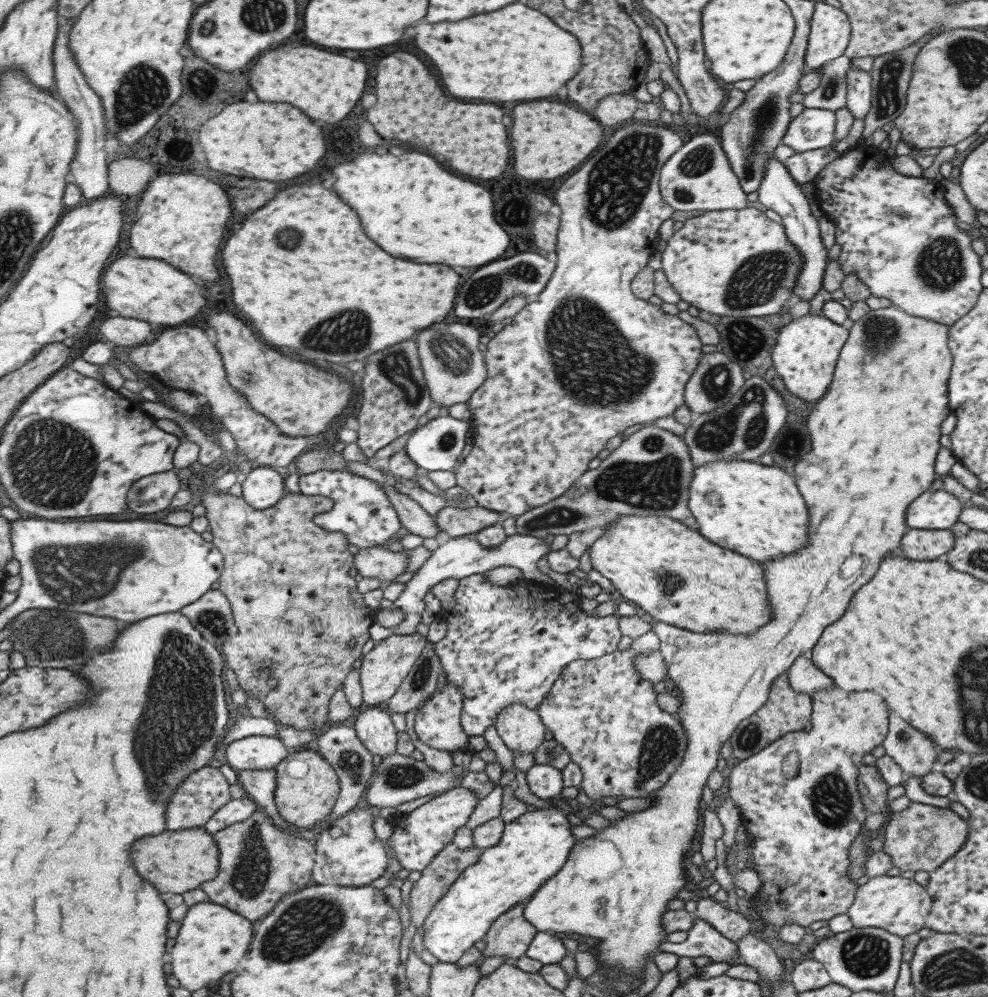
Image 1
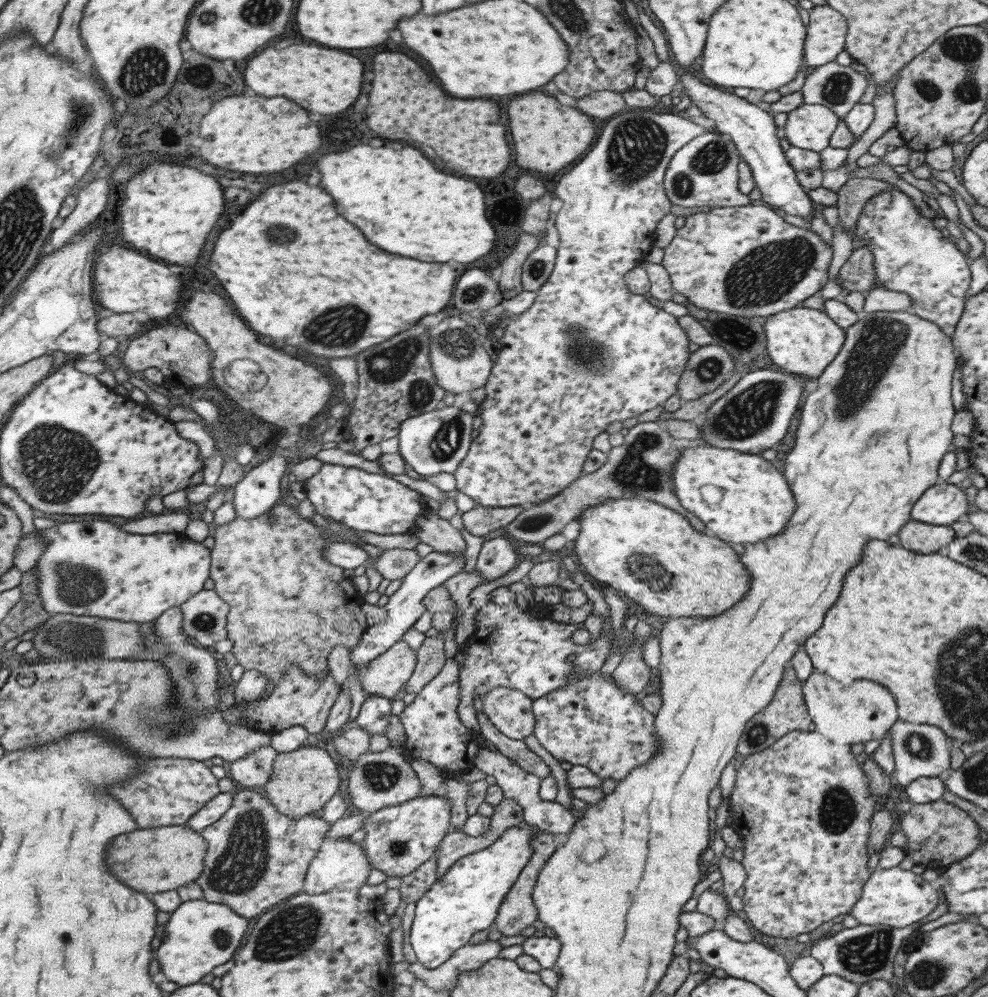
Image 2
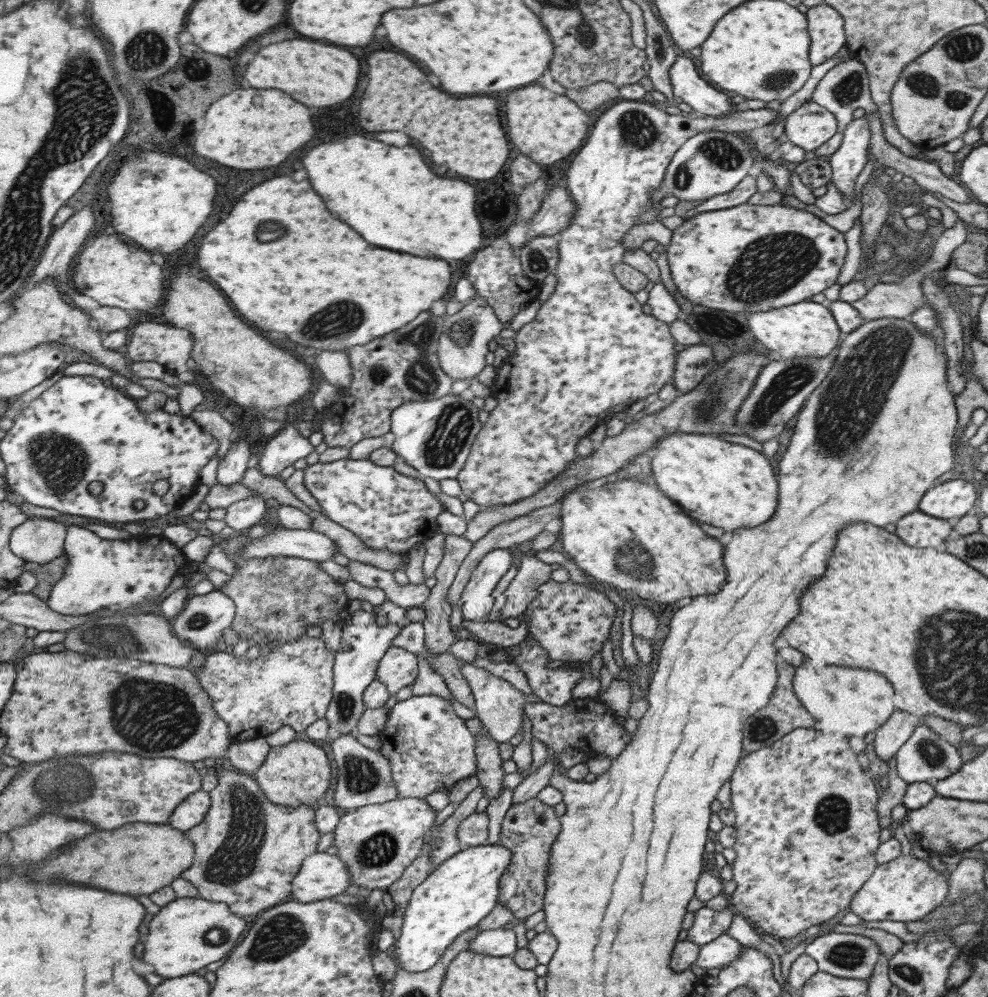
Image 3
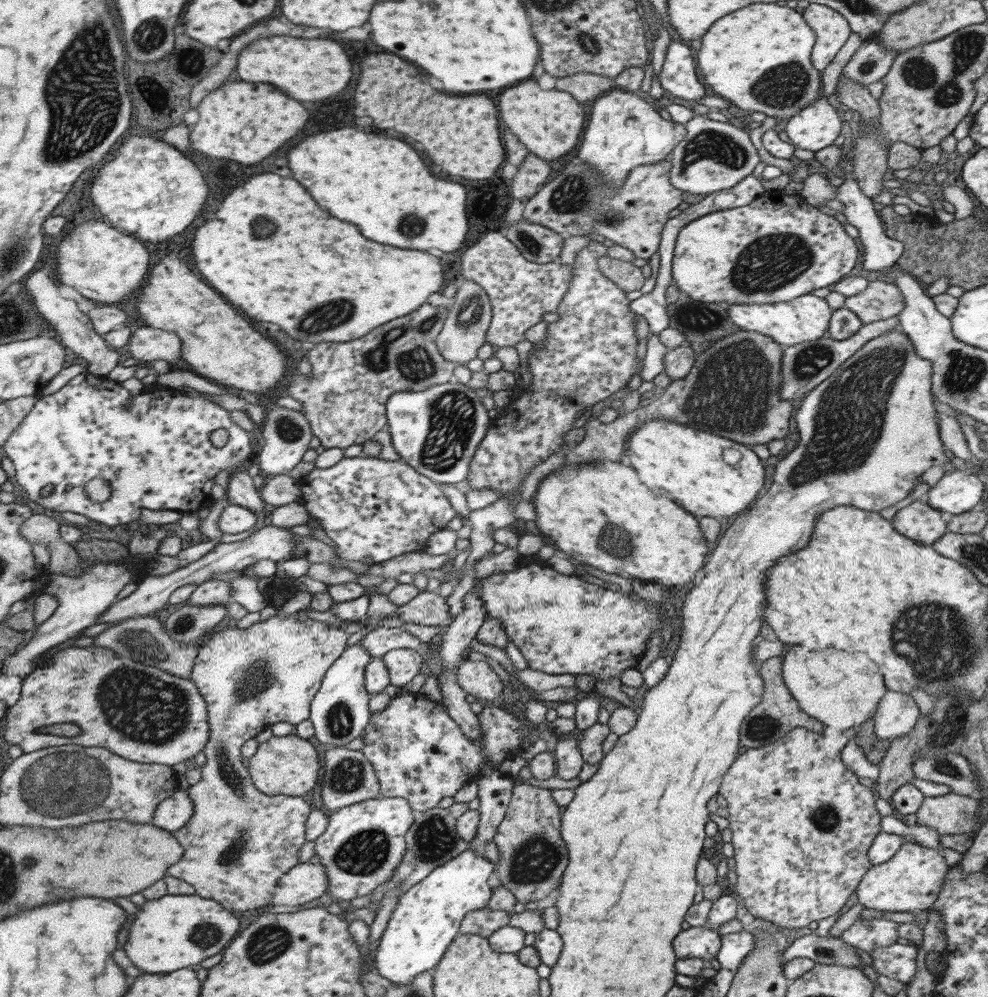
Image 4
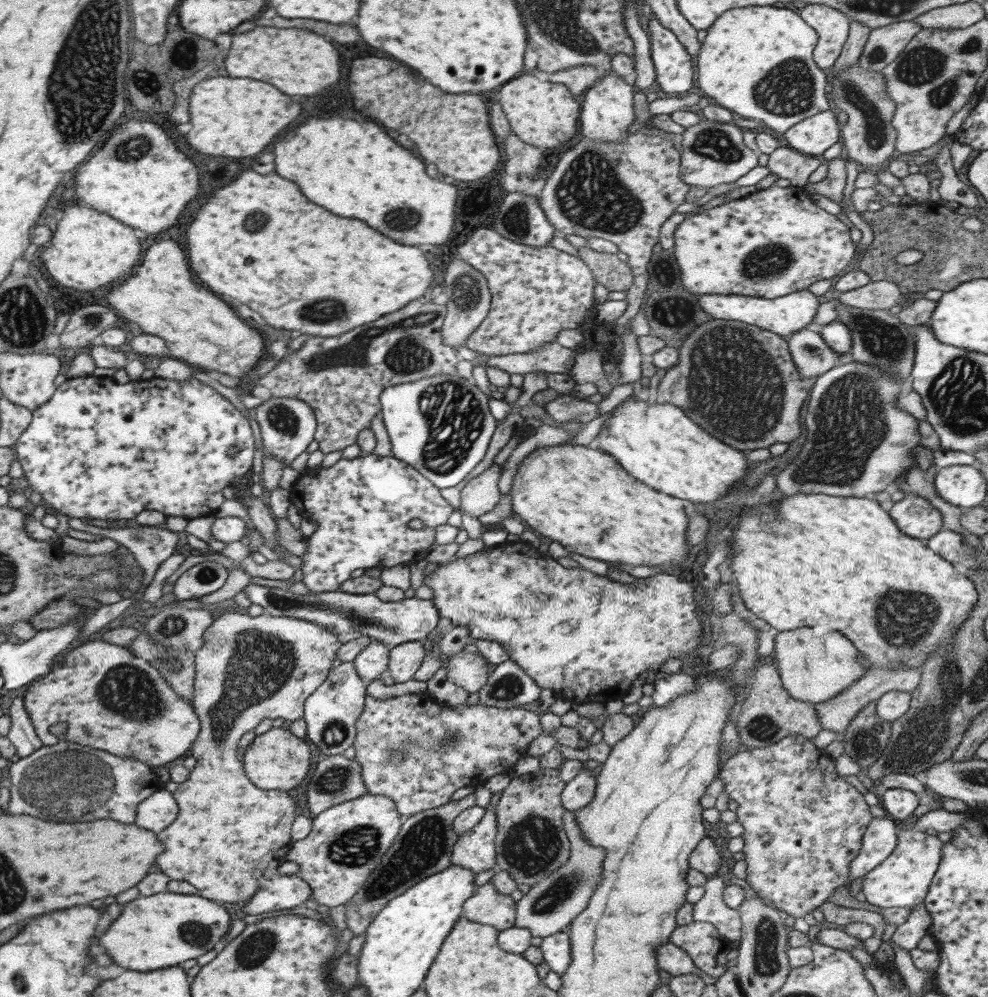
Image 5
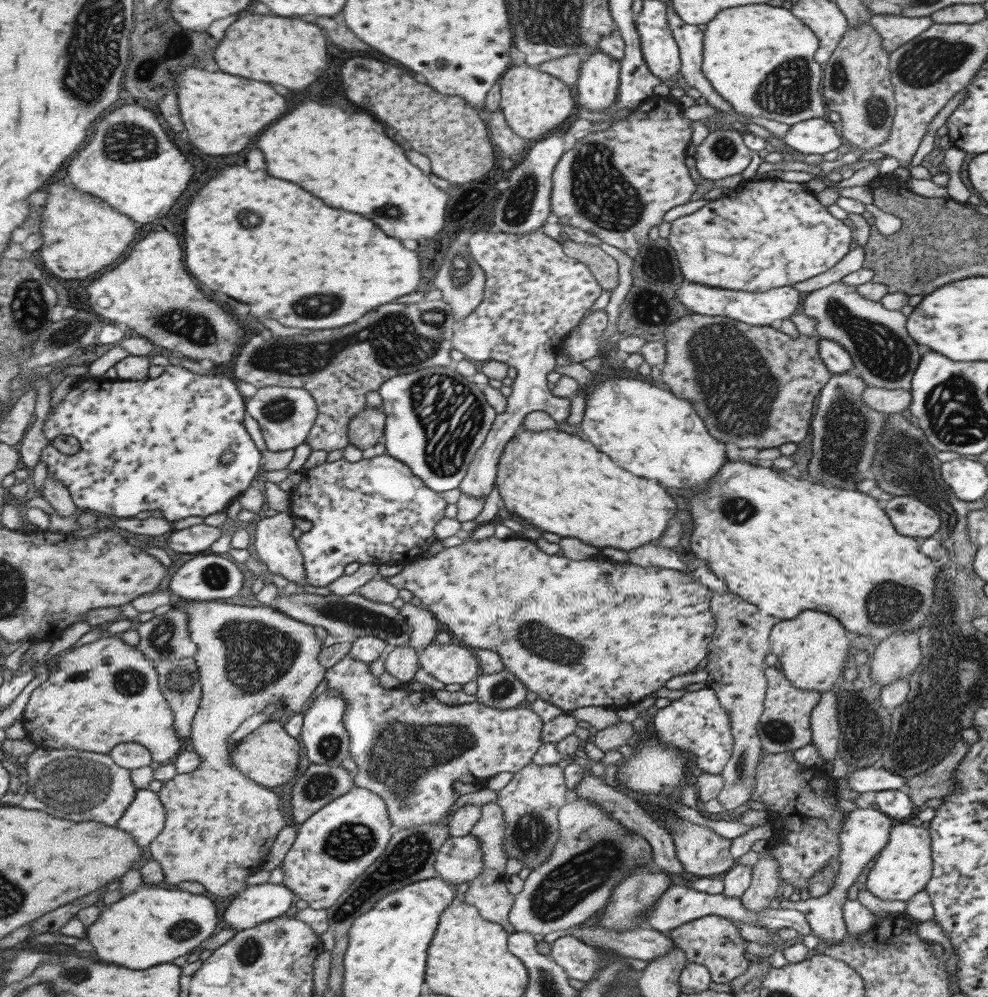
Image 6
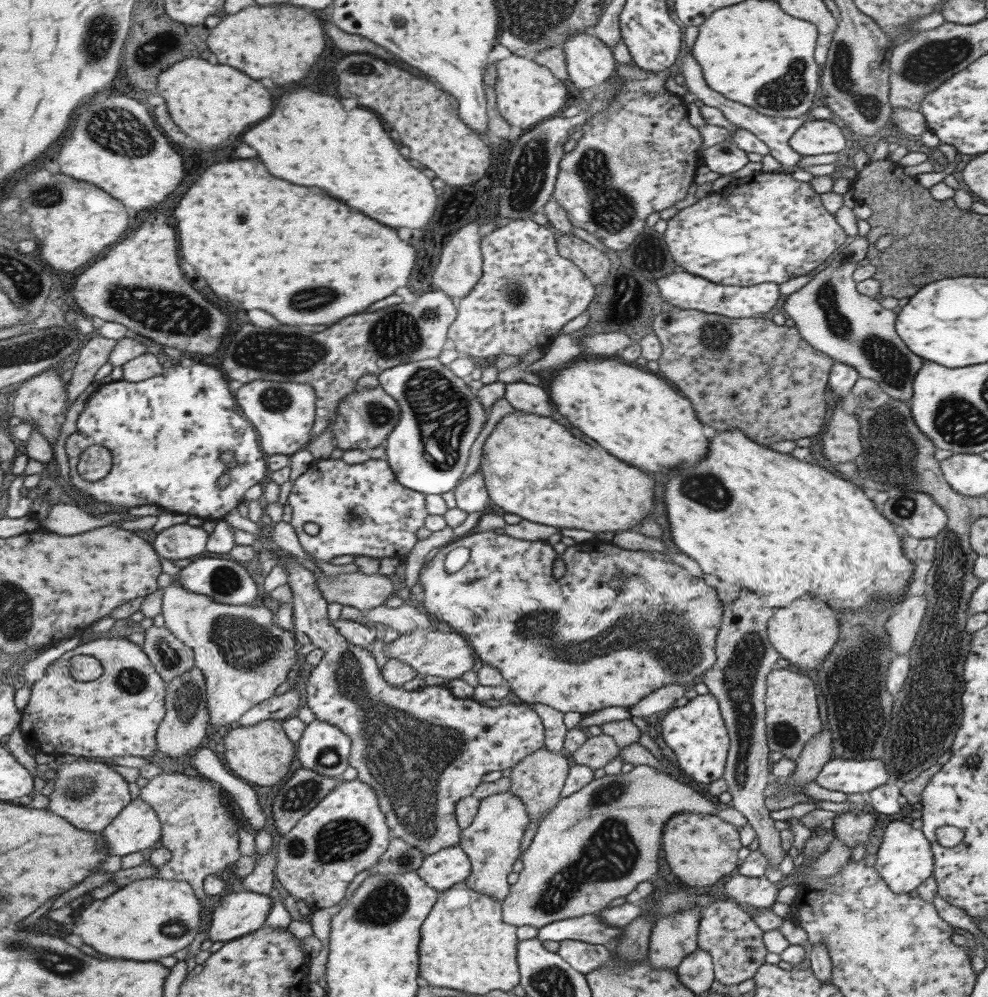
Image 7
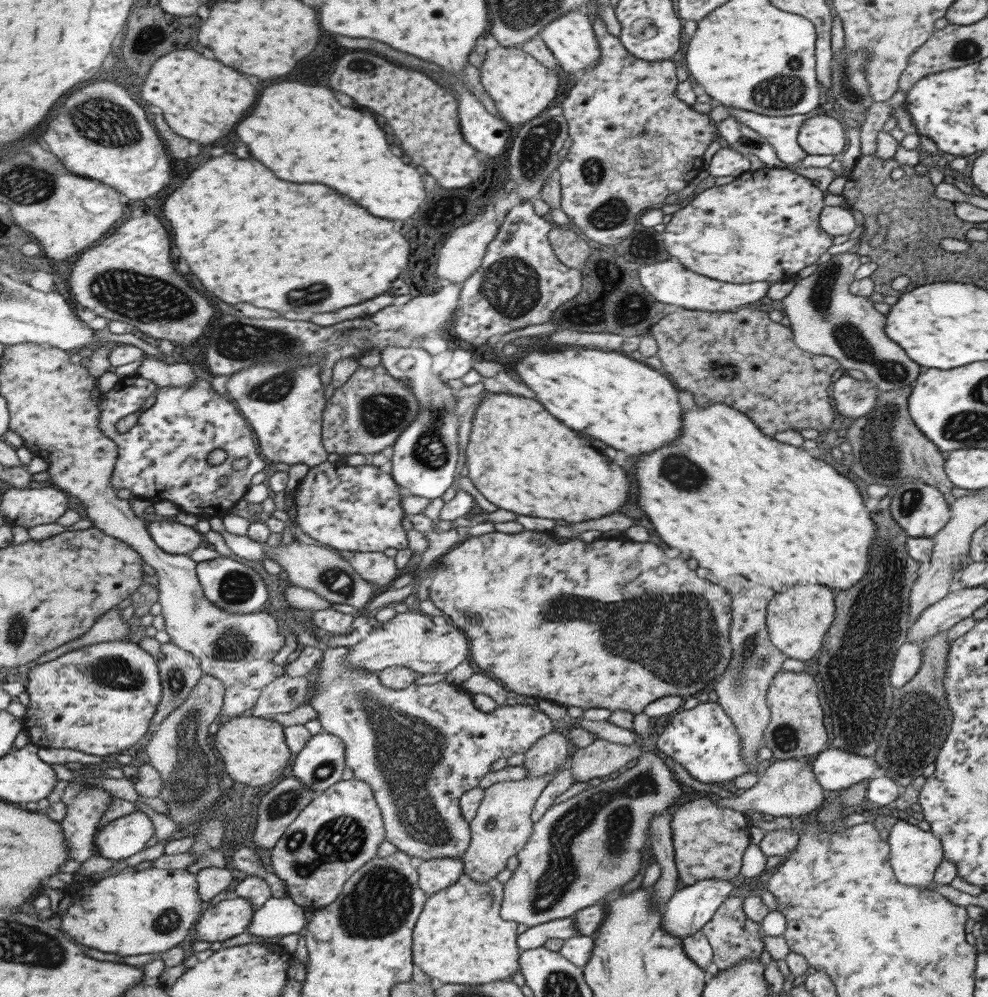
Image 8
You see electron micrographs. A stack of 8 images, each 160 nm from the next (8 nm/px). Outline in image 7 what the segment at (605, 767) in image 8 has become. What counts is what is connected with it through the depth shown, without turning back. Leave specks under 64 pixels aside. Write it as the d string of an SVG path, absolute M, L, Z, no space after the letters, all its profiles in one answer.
M606 734L591 736L569 756L571 764L582 764L591 770L603 768L609 760L617 756L620 748Z

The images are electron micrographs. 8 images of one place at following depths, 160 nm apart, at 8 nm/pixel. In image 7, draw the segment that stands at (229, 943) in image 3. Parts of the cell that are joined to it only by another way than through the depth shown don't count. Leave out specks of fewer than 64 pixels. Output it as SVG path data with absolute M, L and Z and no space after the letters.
M149 877L118 890L107 900L92 902L73 924L75 934L109 959L151 962L175 956L203 930L204 904L187 881Z

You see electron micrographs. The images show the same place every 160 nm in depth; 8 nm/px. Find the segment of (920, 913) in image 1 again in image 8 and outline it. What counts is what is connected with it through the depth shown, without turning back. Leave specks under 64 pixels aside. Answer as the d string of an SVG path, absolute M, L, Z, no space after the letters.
M899 819L888 829L886 843L889 845L889 863L897 882L907 886L930 887L933 873L943 861L938 837L919 829L916 824Z

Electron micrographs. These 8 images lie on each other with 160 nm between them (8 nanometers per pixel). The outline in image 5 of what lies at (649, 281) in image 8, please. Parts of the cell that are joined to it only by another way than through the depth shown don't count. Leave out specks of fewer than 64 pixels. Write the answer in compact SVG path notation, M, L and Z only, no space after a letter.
M807 289L791 292L779 298L759 298L753 296L741 296L739 294L711 294L703 296L699 294L699 306L711 316L711 318L721 318L721 320L733 320L743 322L748 325L758 326L780 337L786 338L801 330L812 327L811 320L819 308L819 300Z

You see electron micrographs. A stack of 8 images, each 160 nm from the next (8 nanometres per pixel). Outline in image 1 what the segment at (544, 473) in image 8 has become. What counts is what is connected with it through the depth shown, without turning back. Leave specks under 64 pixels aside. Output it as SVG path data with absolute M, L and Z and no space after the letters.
M630 514L629 516L618 516L617 520L610 522L603 528L604 533L597 539L591 547L589 547L589 558L593 569L597 570L602 577L605 577L615 591L619 591L626 602L636 604L639 608L658 622L685 629L691 632L727 632L727 634L751 634L755 632L759 626L763 626L771 619L771 610L767 604L767 590L765 588L764 570L762 565L750 558L741 556L732 550L727 550L709 542L703 538L698 531L671 520L666 516L637 516Z

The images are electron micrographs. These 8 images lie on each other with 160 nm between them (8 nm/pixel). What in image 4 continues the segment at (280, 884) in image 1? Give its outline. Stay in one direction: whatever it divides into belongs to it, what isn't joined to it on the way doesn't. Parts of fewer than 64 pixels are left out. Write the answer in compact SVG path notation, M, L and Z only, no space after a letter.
M295 614L287 616L287 618L279 618L274 616L265 620L264 622L258 622L249 626L246 630L238 630L236 627L232 630L221 630L221 632L211 633L207 639L200 645L199 655L196 664L193 669L192 679L199 687L201 694L206 698L207 711L208 711L208 727L209 727L209 741L206 742L206 749L202 753L205 754L205 764L201 766L200 780L194 785L190 785L187 788L187 796L192 798L196 804L196 814L192 820L188 822L184 828L177 830L174 835L180 840L180 843L186 848L183 859L173 865L168 871L168 876L172 876L191 884L196 888L199 895L203 898L213 899L220 902L221 906L235 912L245 912L245 910L253 910L255 908L266 908L270 905L273 898L273 889L276 888L278 880L285 874L290 868L296 866L299 863L299 848L303 846L305 840L305 821L311 808L305 801L299 796L285 796L284 794L277 794L275 796L269 796L263 791L257 790L253 786L252 779L248 775L248 769L245 766L243 756L240 754L240 749L243 748L245 741L254 738L256 734L259 734L265 727L270 728L271 725L277 722L289 722L289 724L295 726L309 717L309 707L312 698L319 690L321 681L323 680L325 671L339 658L341 652L343 652L348 634L342 628L329 628L323 624L323 622L316 622L307 619L305 622L297 622Z

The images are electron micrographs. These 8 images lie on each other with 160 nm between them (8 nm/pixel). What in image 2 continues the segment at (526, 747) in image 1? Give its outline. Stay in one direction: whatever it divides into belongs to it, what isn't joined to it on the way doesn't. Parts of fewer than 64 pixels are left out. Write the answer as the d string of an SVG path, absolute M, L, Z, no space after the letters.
M496 686L481 700L487 722L503 737L522 741L533 734L532 700L522 692Z

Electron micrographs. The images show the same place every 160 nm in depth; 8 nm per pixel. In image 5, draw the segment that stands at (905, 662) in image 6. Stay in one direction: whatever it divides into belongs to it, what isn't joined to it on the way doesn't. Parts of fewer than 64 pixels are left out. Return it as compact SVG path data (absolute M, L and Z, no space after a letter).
M873 667L869 668L863 673L863 676L858 678L853 684L846 686L837 696L815 704L816 710L815 718L821 726L821 730L829 730L836 735L841 736L845 729L847 729L848 723L857 715L857 712L861 710L871 700L877 700L885 691L898 690L903 692L911 692L919 682L919 670L909 670L909 668L898 667Z

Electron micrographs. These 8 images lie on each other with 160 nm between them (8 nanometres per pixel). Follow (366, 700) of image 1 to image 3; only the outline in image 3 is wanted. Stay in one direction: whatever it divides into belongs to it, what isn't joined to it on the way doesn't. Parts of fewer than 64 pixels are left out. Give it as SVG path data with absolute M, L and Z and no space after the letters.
M389 648L375 669L375 678L386 686L390 695L403 686L410 686L416 676L416 656L403 648Z

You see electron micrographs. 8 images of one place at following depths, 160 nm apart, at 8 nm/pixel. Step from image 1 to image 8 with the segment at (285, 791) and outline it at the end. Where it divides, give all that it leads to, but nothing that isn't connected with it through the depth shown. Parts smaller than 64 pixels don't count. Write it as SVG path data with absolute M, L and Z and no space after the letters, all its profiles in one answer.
M239 716L213 728L214 746L221 755L221 770L242 785L259 787L279 777L289 762L281 724L271 719Z

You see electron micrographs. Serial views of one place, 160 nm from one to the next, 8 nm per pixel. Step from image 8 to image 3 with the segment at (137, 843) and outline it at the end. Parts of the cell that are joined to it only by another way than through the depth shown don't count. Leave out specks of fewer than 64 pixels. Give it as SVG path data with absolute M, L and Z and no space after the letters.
M201 789L178 806L169 824L185 832L196 828L205 820L210 804L210 794Z

